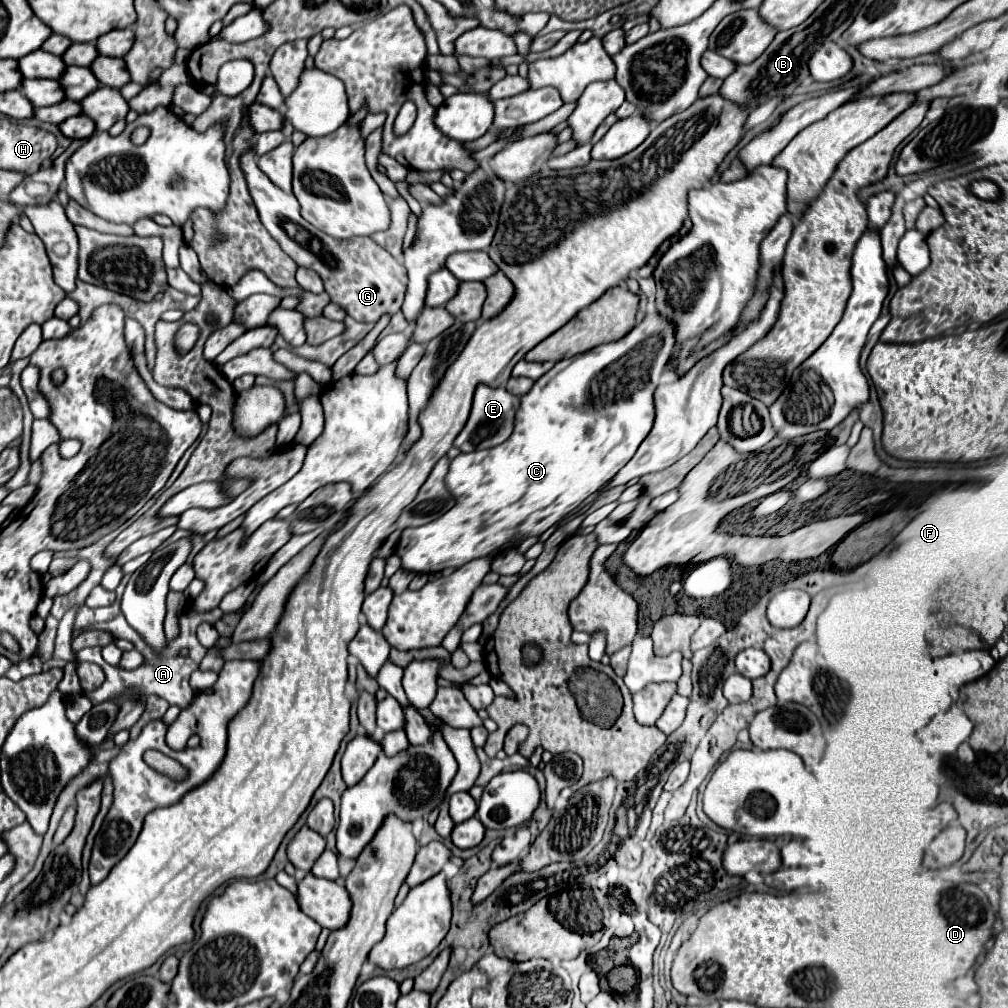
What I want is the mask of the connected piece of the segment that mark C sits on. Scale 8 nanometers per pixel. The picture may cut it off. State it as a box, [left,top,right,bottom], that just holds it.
[395,313,673,573]

